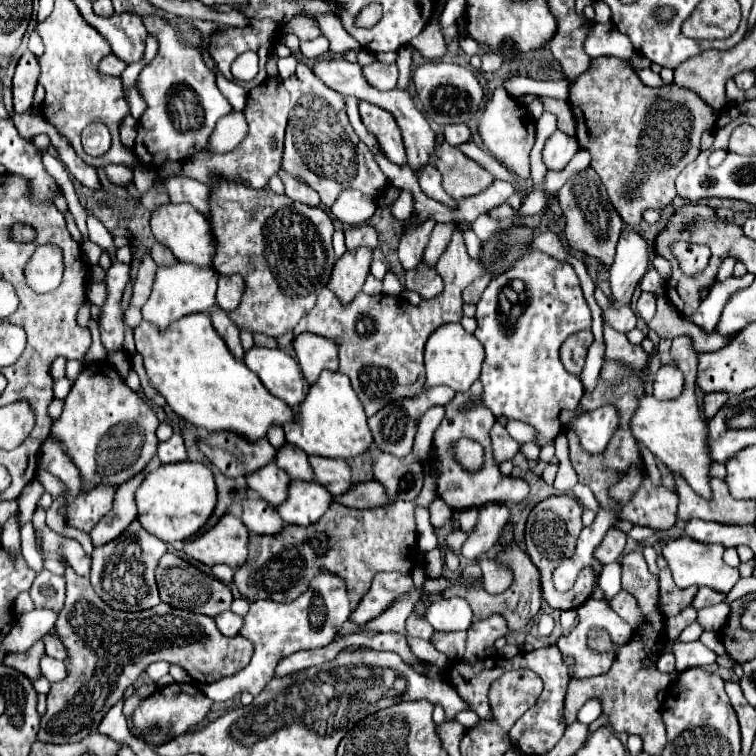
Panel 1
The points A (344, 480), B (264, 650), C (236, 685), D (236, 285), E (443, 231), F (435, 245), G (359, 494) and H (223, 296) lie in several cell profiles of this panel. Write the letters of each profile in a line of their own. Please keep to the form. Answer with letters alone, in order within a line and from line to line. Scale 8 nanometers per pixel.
A
B C
D H
E F
G

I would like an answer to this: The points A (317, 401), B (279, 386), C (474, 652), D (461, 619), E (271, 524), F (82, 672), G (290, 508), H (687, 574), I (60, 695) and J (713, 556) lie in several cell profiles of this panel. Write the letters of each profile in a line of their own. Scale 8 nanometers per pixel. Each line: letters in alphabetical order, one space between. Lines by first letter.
A
B
C
D
E
F I
G
H J

